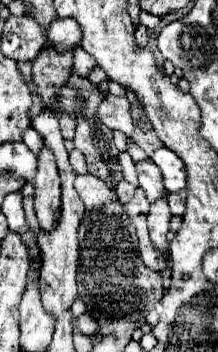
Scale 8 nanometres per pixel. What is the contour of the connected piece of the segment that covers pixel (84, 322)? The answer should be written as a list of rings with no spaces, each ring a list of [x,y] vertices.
[[[88,313],[80,315],[80,317],[76,319],[76,329],[78,329],[82,335],[94,335],[94,333],[96,333],[94,319],[92,319]]]

